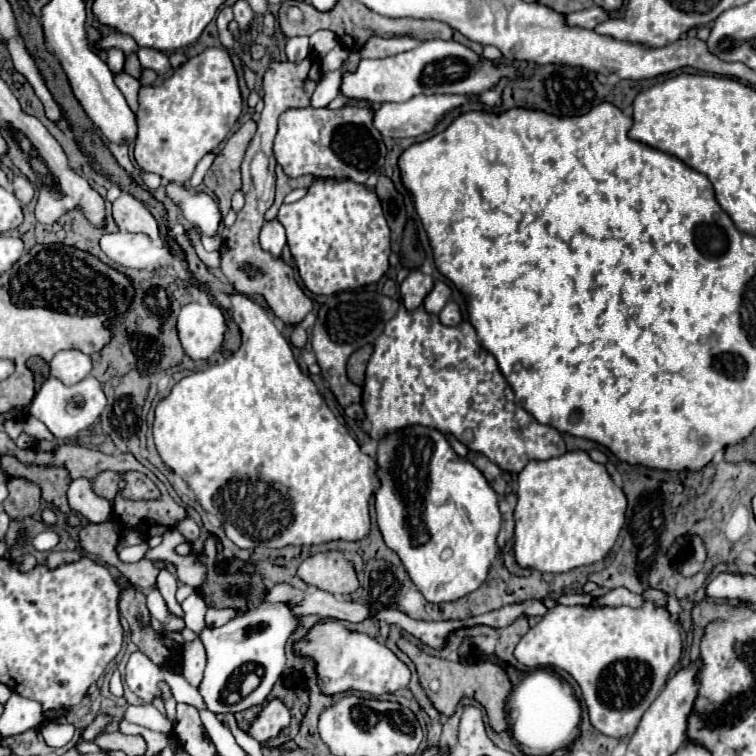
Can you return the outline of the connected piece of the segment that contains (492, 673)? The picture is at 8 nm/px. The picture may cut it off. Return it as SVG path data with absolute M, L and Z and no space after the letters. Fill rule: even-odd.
M399 639L397 647L415 663L417 667L417 675L419 675L419 685L423 687L425 695L429 697L429 701L433 703L433 707L445 715L451 717L459 705L459 701L465 695L471 695L477 703L481 703L487 711L489 717L489 725L493 727L495 733L505 733L507 731L507 699L511 695L511 681L505 673L505 669L501 665L495 663L479 663L479 665L463 665L463 663L451 663L447 659L439 659L439 657L431 657L427 653L423 653L415 643L407 641L407 639ZM437 679L441 683L439 693L429 693L429 683Z

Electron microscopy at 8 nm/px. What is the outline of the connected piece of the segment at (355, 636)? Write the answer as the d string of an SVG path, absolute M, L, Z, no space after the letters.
M333 619L317 621L307 631L307 635L293 643L293 653L297 657L311 657L315 661L317 687L325 697L341 695L347 691L359 691L375 697L383 693L395 693L397 689L407 687L411 677L407 665L399 661L383 643L365 633L349 631Z

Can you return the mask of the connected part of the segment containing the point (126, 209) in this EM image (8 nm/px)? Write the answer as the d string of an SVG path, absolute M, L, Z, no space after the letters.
M123 193L113 203L113 221L121 231L131 233L145 233L149 239L159 241L159 227L155 217L149 213L149 209L137 201L133 195Z

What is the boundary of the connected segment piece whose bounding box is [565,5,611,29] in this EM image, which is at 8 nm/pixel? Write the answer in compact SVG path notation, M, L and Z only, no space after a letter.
M591 7L587 11L577 11L577 13L571 13L571 15L565 15L567 23L569 25L577 25L577 27L583 27L583 29L595 29L599 23L607 21L611 15L603 9L603 7Z

